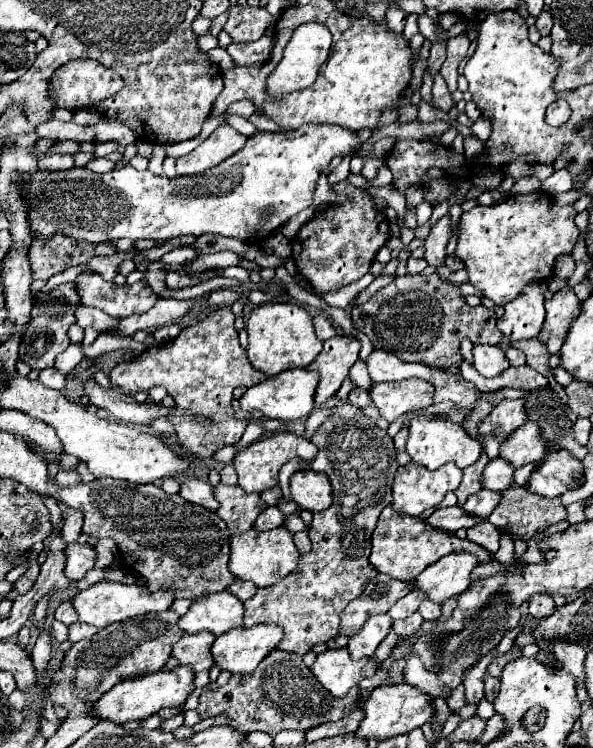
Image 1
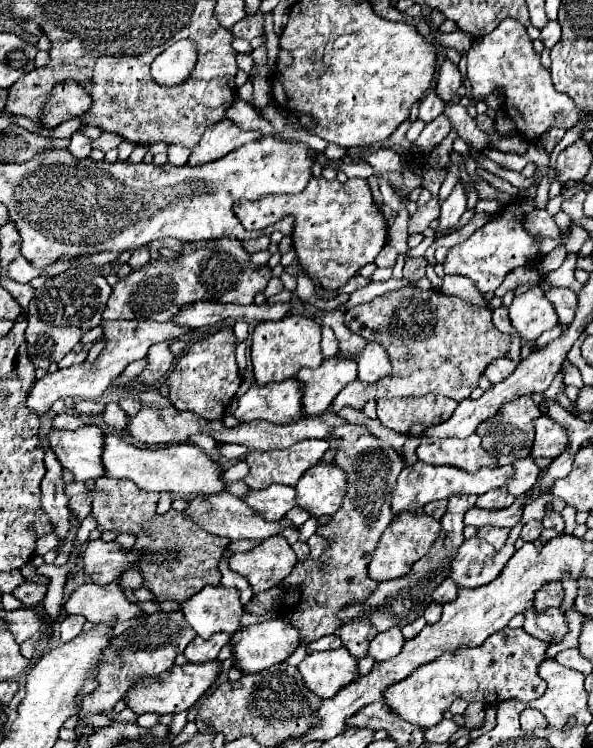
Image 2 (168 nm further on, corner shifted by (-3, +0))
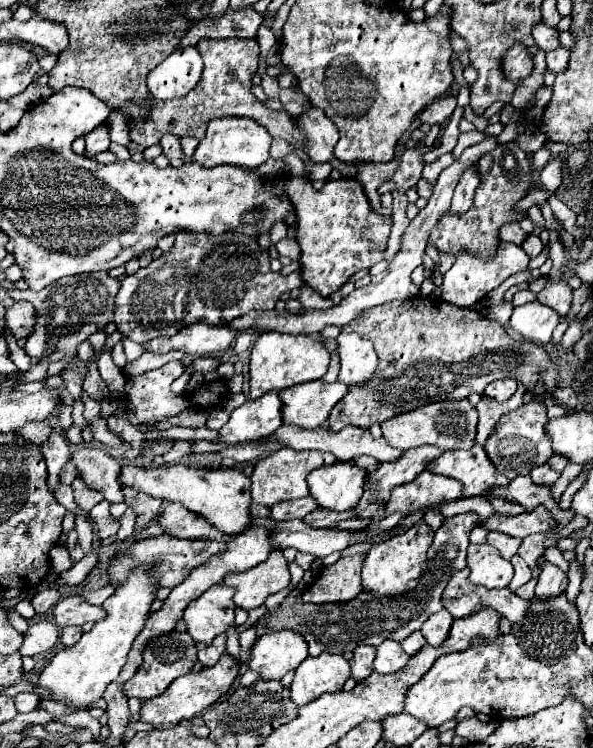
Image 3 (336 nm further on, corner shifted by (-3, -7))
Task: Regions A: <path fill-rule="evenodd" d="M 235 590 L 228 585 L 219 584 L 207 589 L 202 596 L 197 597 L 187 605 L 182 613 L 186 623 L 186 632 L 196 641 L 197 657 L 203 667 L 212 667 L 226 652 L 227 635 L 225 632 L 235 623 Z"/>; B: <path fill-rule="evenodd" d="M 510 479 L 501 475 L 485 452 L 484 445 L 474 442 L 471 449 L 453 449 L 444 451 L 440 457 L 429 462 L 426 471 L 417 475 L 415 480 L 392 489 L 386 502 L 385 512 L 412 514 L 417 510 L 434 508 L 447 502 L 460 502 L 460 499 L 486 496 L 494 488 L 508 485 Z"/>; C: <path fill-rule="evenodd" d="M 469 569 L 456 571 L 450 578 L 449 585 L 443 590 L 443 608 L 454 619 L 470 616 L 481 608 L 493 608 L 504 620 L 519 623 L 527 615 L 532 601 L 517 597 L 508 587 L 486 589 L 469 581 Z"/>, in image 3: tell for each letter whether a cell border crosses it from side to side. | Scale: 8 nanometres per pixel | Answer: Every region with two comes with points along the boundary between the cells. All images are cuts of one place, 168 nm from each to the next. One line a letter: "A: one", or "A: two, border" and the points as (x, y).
A: two, border (224, 633), (221, 632), (209, 644), (203, 642), (196, 643)
B: two, border (426, 471), (456, 479), (462, 485), (464, 497)
C: one

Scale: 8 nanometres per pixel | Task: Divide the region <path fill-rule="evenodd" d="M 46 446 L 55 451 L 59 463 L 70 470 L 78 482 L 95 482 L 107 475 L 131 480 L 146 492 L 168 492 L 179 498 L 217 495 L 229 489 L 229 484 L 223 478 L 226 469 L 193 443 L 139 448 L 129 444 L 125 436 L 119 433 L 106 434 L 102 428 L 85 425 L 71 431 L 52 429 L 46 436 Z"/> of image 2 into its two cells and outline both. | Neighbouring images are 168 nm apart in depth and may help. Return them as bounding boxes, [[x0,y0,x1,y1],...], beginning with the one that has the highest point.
[[46,425,106,482],[102,432,229,498]]

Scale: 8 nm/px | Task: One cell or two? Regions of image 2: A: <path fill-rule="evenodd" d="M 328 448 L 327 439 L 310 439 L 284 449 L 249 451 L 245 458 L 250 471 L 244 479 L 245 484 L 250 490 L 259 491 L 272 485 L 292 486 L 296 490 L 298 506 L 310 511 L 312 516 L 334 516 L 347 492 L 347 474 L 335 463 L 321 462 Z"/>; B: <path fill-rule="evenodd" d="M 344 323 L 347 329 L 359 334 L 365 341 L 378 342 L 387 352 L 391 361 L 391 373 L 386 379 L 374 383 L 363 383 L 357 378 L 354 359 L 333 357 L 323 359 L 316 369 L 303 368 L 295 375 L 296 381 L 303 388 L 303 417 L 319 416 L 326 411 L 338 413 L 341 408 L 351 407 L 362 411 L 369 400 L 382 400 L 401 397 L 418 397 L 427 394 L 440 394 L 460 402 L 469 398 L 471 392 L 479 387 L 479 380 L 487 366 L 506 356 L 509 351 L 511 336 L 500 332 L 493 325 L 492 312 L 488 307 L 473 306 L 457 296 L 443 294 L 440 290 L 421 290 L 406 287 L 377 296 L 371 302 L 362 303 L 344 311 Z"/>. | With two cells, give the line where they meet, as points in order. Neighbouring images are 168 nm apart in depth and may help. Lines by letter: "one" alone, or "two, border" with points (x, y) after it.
A: two, border (320, 461), (315, 463), (294, 486)
B: two, border (357, 379), (351, 381), (334, 398), (329, 409)

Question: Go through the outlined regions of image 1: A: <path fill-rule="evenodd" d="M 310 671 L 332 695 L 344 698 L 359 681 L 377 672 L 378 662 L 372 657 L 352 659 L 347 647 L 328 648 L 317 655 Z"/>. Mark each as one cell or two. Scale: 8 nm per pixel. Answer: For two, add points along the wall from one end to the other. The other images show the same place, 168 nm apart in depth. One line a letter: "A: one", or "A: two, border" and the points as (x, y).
A: one

